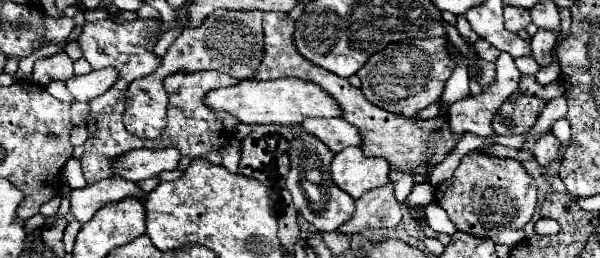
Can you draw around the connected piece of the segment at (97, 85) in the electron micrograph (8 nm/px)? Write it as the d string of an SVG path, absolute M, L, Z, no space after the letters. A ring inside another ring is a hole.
M93 70L85 76L69 78L69 82L65 82L65 86L71 92L73 100L89 102L91 98L107 92L115 80L117 80L117 70Z

